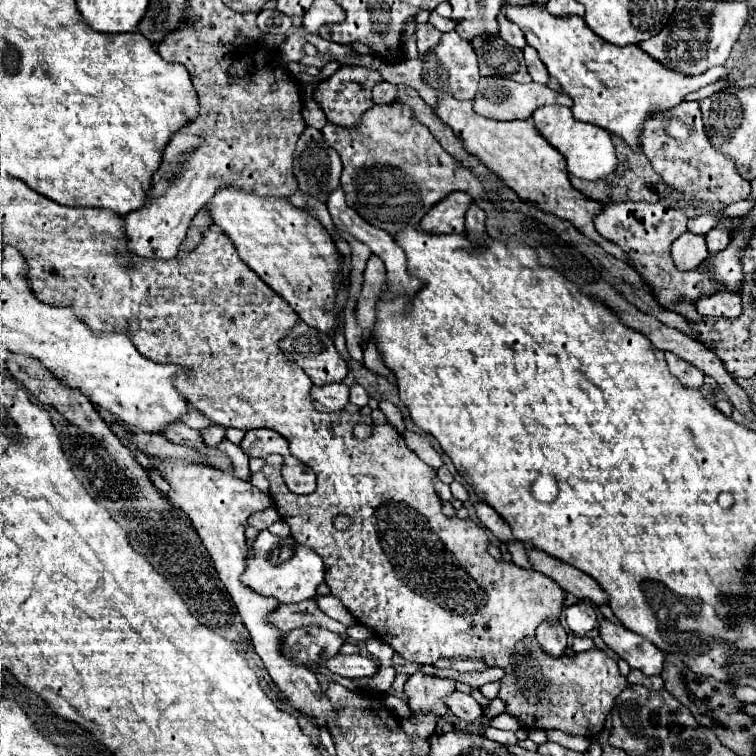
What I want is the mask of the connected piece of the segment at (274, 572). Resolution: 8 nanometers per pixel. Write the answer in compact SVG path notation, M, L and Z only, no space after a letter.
M260 531L250 549L248 571L242 575L242 583L264 597L278 599L280 603L300 603L316 595L316 589L324 581L324 575L326 563L312 547L296 543L292 537L276 537L268 531Z

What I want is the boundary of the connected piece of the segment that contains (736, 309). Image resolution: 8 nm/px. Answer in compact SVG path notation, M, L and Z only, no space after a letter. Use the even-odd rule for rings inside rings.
M718 291L712 297L702 297L696 303L696 309L702 315L722 315L722 317L738 317L742 313L742 297L736 293Z

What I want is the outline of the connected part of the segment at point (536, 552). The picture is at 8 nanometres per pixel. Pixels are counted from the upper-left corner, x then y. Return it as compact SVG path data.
M532 549L532 551L526 551L526 553L528 553L528 559L530 559L532 567L536 571L544 573L546 577L552 577L566 593L570 593L578 599L590 599L596 607L608 603L606 591L590 575L578 571L576 567L570 567L570 565L558 561L556 557L546 555L540 549Z

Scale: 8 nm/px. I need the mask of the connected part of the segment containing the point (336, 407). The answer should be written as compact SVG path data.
M330 383L322 387L312 387L312 403L318 411L324 413L334 413L342 411L344 405L348 403L348 385L344 383Z

